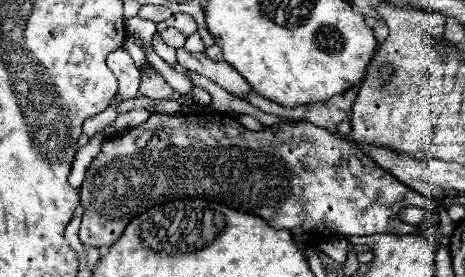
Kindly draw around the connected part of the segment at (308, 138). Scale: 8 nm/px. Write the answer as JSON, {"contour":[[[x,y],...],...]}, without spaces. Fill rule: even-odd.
{"contour":[[[197,112],[197,114],[151,114],[149,120],[145,124],[141,124],[139,128],[133,128],[129,132],[125,132],[123,136],[115,136],[115,138],[107,138],[101,146],[101,152],[97,158],[93,158],[91,166],[87,168],[87,176],[85,176],[85,182],[81,186],[81,196],[83,196],[83,206],[85,206],[85,212],[83,212],[83,220],[81,220],[81,232],[79,232],[79,238],[83,244],[87,246],[111,246],[113,242],[119,240],[121,232],[125,230],[125,226],[139,214],[143,214],[145,210],[157,206],[157,204],[163,204],[167,200],[181,200],[181,198],[203,198],[203,200],[211,200],[211,202],[221,202],[233,210],[241,210],[241,212],[249,212],[249,214],[255,214],[263,220],[267,220],[273,228],[287,228],[287,230],[295,230],[295,228],[301,228],[305,226],[307,232],[315,230],[321,226],[321,234],[337,234],[337,236],[363,236],[363,234],[415,234],[417,226],[413,224],[407,224],[403,220],[399,220],[399,212],[401,208],[407,208],[407,206],[419,206],[419,208],[425,208],[425,210],[435,210],[435,202],[429,202],[427,196],[421,196],[419,192],[407,188],[405,184],[401,184],[395,176],[391,176],[389,172],[381,170],[379,166],[375,166],[375,160],[369,158],[361,148],[357,148],[355,144],[351,146],[351,142],[339,134],[333,134],[329,132],[327,128],[319,128],[307,120],[299,120],[299,122],[281,122],[273,128],[267,128],[267,130],[261,130],[261,132],[251,132],[247,130],[237,118],[233,118],[231,114],[223,114],[223,112]],[[149,128],[157,128],[157,132],[153,134],[153,138],[149,140],[149,144],[145,148],[135,148],[135,138],[139,136],[139,130],[149,130]]]}

